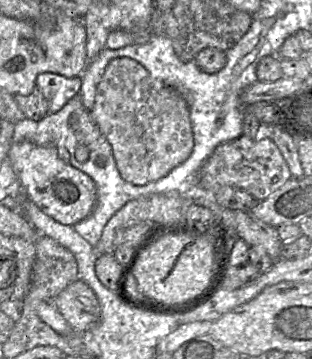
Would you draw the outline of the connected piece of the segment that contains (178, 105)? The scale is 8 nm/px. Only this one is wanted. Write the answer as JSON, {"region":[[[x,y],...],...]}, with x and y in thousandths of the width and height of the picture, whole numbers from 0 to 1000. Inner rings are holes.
{"region":[[[413,159],[353,170],[311,240],[292,329],[359,409],[391,496],[468,515],[535,487],[615,429],[622,382],[609,306],[587,262],[481,209]]]}

